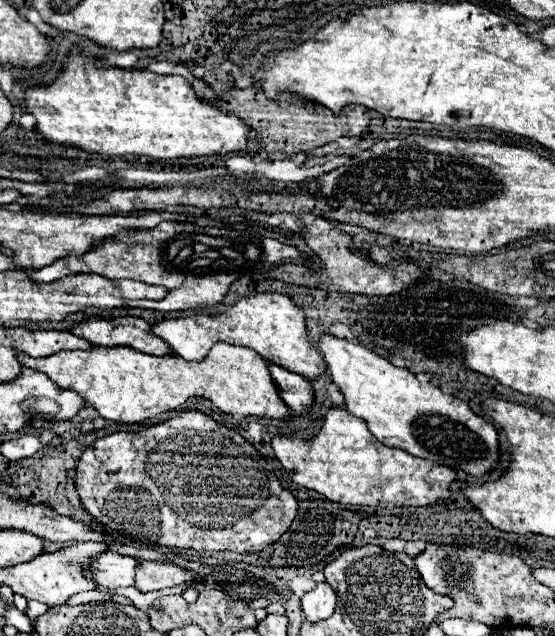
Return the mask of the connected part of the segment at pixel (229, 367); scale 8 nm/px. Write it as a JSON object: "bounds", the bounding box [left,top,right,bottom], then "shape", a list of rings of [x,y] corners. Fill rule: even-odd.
{"bounds":[19,342,291,424],"shape":[[[217,342],[203,362],[187,362],[179,360],[179,356],[141,354],[127,346],[93,346],[91,350],[73,352],[63,350],[41,360],[33,360],[31,356],[19,352],[19,362],[25,368],[47,374],[61,388],[79,392],[87,404],[113,422],[137,424],[183,406],[187,398],[207,398],[221,412],[231,414],[237,420],[245,420],[247,416],[275,420],[291,418],[291,410],[279,396],[271,378],[269,364],[245,346]]]}

